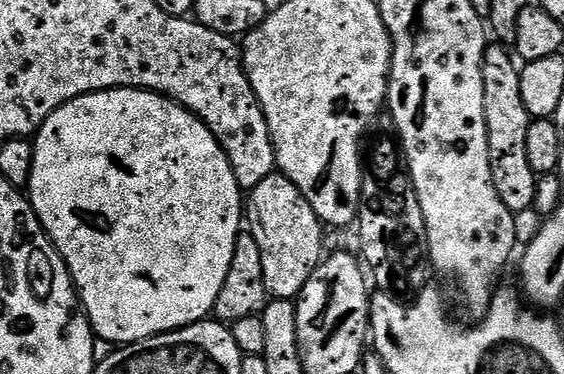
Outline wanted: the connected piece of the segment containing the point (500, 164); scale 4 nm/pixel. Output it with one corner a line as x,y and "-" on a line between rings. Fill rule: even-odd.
486,44
483,55
483,107
487,119
493,186
495,191
499,191
499,199
503,199
506,207
517,214
533,208
538,174
533,173
531,163
527,163
527,127
531,118
527,107
523,107
523,95
519,91
521,69
511,53
509,58
508,52
510,50
504,44

